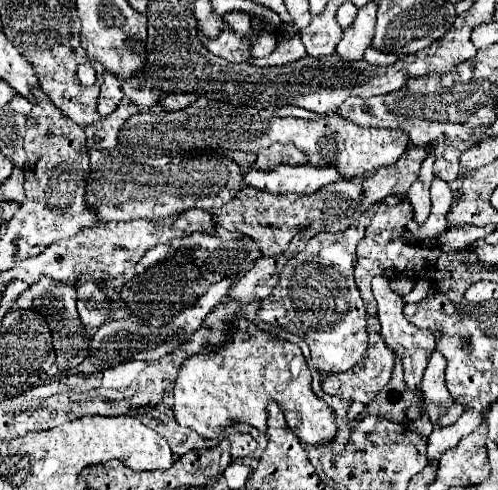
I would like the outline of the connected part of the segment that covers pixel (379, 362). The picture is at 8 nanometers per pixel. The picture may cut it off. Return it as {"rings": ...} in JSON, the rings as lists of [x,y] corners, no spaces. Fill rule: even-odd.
{"rings":[[[371,339],[361,363],[345,373],[329,373],[321,381],[321,389],[327,395],[367,405],[389,383],[393,369],[391,357],[393,355],[385,347],[383,339]]]}

